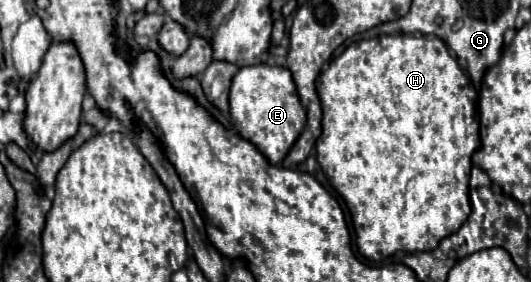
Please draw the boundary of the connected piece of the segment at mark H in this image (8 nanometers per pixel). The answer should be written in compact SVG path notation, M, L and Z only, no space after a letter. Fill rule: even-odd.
M396 33L363 39L346 47L346 51L332 59L328 69L322 71L316 79L316 91L322 101L322 135L316 141L316 159L324 173L328 175L332 187L344 197L348 211L352 215L352 225L356 231L358 253L374 263L384 257L394 255L396 251L432 251L438 247L440 239L452 235L470 215L470 195L468 179L472 169L472 153L480 145L478 135L478 93L472 87L468 75L460 69L458 61L450 55L446 43L434 35Z

